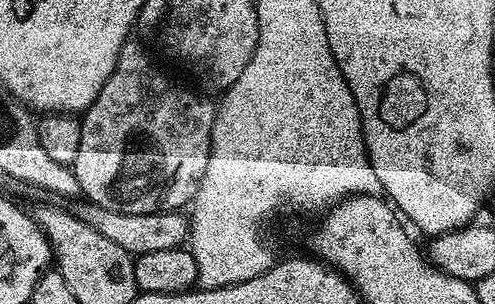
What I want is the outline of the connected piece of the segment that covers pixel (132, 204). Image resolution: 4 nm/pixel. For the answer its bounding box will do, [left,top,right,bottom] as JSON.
[72,42,215,214]

